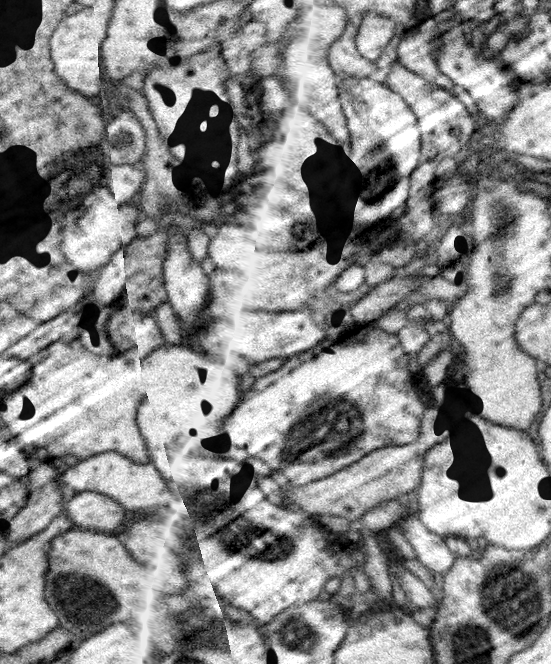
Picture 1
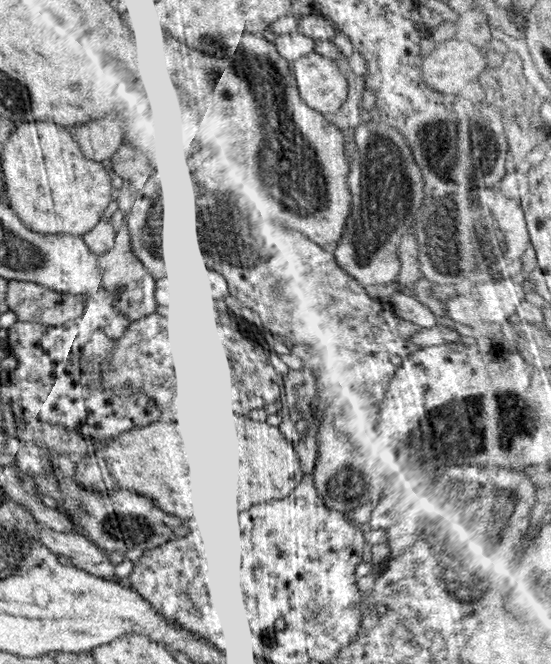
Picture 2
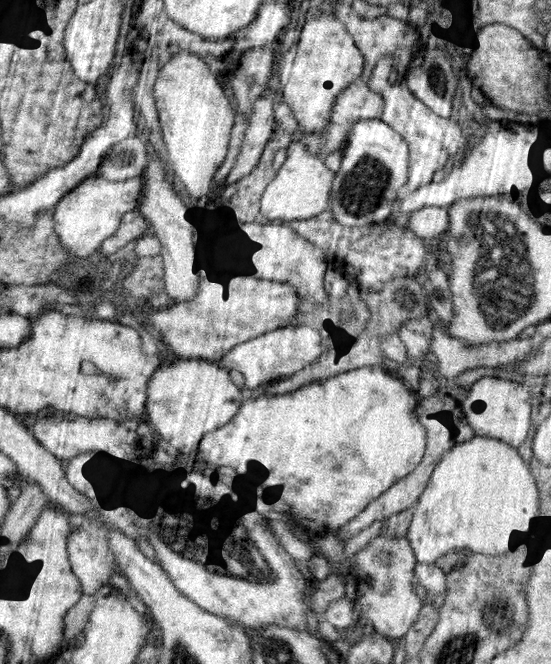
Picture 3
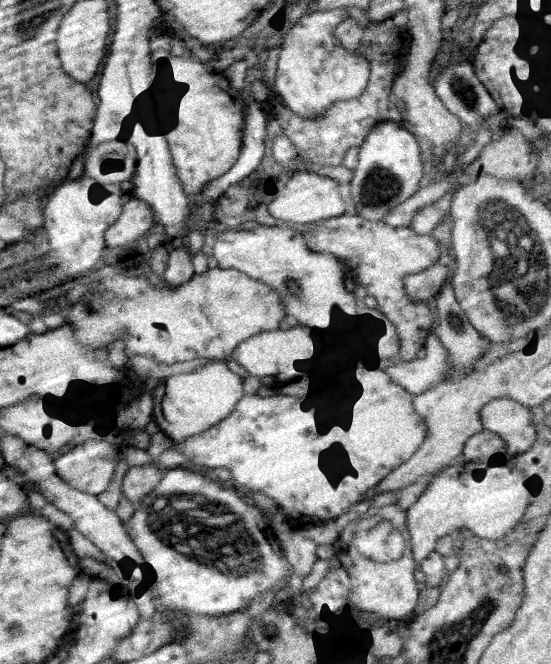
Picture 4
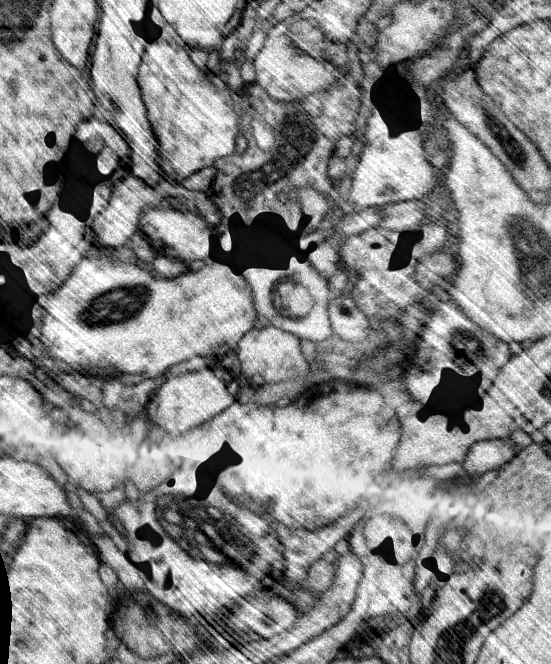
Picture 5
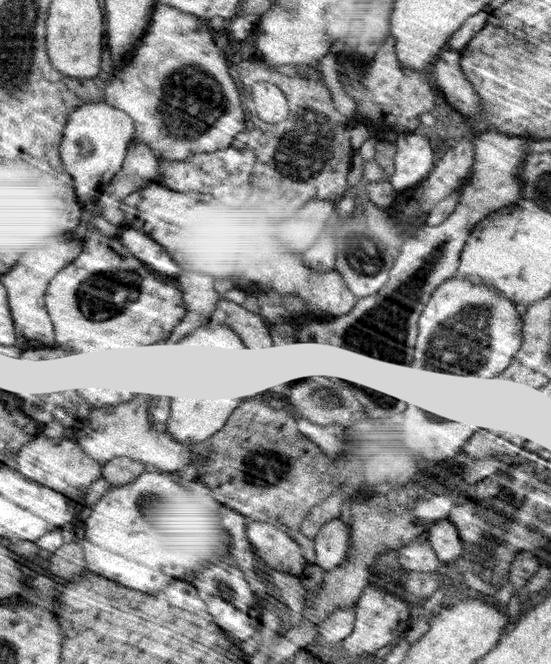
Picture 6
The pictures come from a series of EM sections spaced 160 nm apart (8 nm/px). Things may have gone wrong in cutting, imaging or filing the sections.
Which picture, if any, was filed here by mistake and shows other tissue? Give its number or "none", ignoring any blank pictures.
2

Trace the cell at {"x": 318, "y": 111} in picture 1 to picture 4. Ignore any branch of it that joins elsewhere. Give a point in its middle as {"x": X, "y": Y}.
{"x": 313, "y": 72}

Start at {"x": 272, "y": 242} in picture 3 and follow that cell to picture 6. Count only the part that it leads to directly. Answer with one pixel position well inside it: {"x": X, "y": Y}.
{"x": 263, "y": 265}

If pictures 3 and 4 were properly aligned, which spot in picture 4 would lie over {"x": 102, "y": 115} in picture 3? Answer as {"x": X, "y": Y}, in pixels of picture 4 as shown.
{"x": 103, "y": 111}

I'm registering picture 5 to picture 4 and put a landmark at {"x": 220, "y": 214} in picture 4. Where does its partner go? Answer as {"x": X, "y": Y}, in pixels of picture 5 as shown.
{"x": 216, "y": 206}

